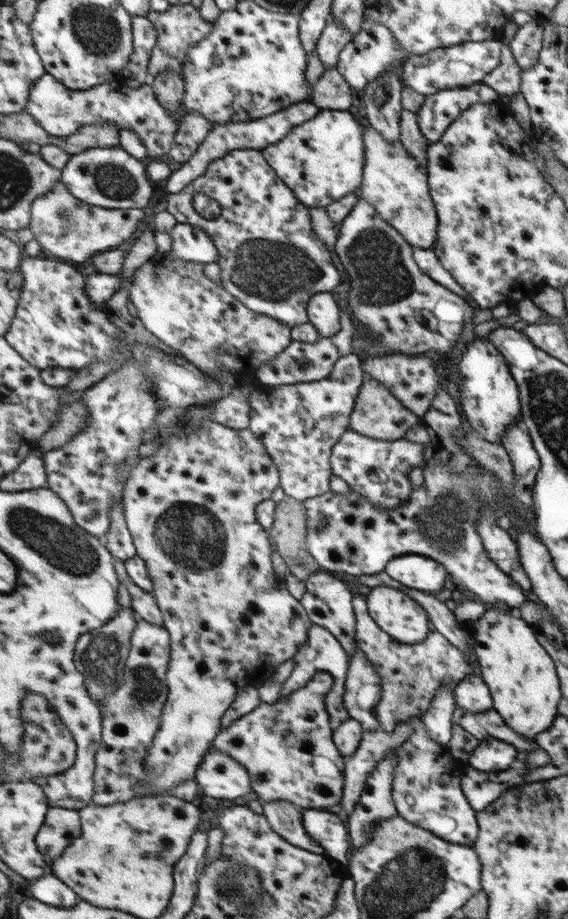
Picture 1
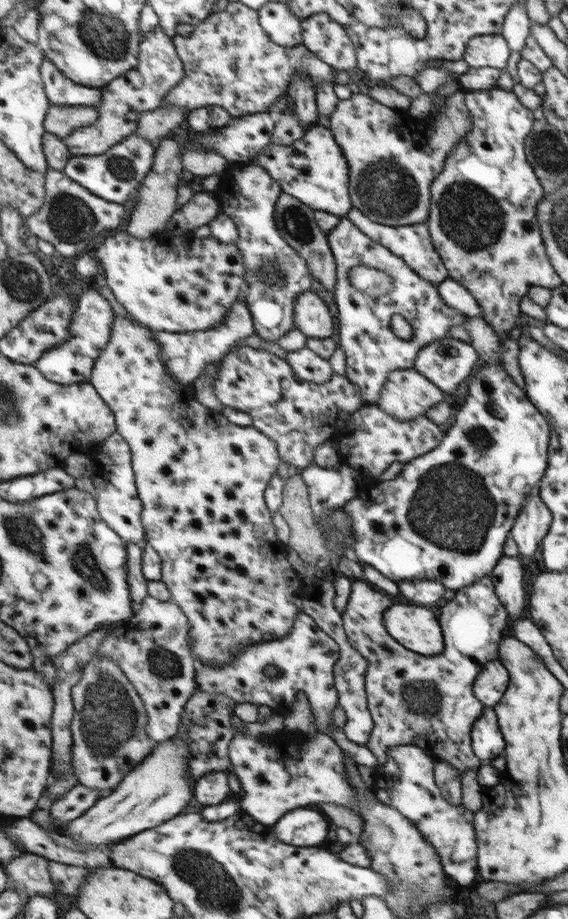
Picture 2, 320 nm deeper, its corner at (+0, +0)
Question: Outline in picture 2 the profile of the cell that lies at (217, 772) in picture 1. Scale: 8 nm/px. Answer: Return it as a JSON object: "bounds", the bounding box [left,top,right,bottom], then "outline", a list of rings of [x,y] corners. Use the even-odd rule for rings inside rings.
{"bounds":[194,772,233,806],"outline":[[[227,772],[207,773],[207,776],[195,780],[194,797],[208,806],[221,804],[233,796],[229,788],[230,781],[227,780]]]}

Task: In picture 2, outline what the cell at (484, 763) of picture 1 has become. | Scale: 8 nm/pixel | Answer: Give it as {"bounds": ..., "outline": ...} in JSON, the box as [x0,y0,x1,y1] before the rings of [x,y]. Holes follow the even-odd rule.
{"bounds":[471,707,505,763],"outline":[[[484,707],[479,718],[473,722],[471,741],[473,755],[482,763],[503,755],[505,741],[491,707]]]}

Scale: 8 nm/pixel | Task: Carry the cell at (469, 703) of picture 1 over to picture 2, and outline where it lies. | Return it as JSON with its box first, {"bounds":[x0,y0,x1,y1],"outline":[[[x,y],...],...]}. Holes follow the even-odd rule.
{"bounds":[473,659,510,707],"outline":[[[497,659],[487,662],[484,668],[477,673],[473,682],[473,696],[484,707],[492,707],[499,704],[510,680],[509,670]]]}

